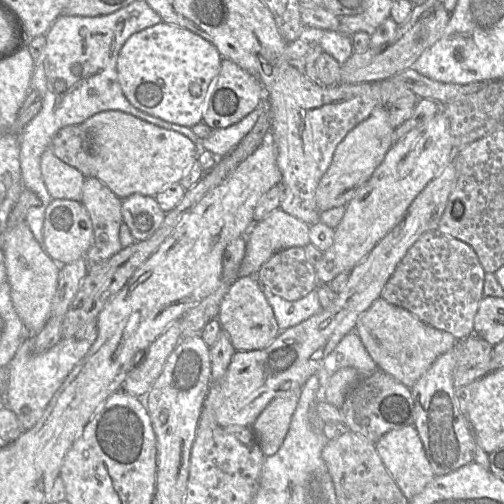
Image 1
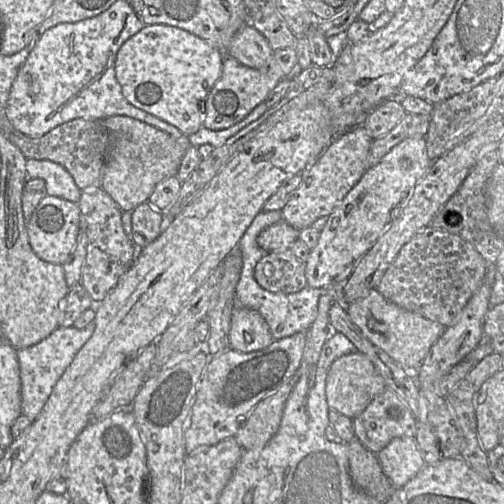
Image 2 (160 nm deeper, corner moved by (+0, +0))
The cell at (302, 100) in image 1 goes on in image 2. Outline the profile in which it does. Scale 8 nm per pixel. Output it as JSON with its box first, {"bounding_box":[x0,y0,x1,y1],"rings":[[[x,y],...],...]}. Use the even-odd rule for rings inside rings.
{"bounding_box":[224,24,274,69],"rings":[[[246,24],[236,32],[224,53],[247,67],[261,69],[270,64],[274,51],[259,31]]]}

